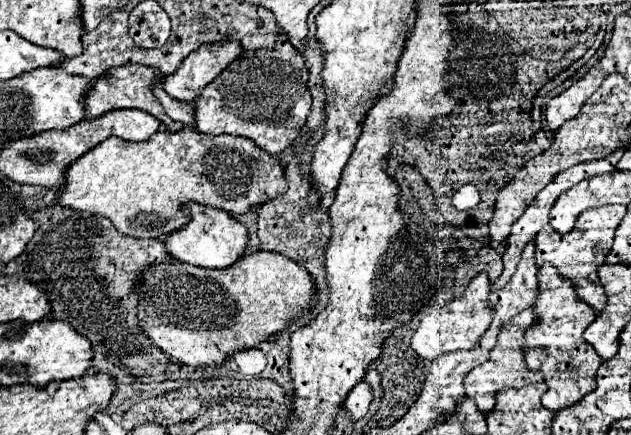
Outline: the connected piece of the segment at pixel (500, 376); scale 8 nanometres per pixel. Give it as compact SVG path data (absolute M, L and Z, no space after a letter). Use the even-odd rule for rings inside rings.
M532 309L520 311L518 315L514 315L510 319L510 323L506 321L498 333L496 339L496 347L490 351L486 363L474 367L472 371L466 373L464 377L464 391L466 395L476 401L476 407L482 413L488 413L494 407L494 393L504 389L504 387L521 388L534 381L534 373L530 373L524 365L524 331L528 325L532 325L536 321L536 315ZM530 381L530 383L528 383Z

